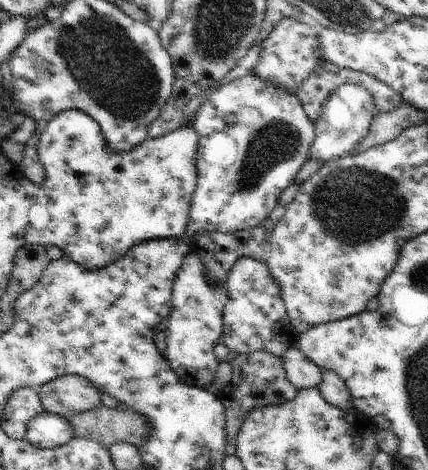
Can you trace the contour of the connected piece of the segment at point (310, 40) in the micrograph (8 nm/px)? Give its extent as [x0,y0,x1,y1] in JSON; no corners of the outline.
[250,18,323,92]

